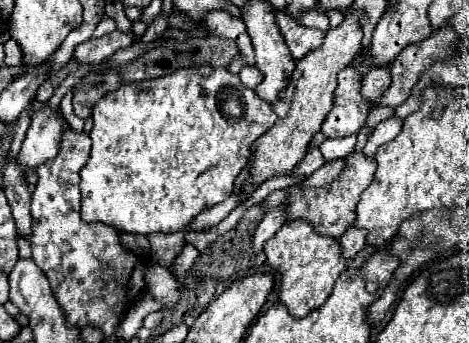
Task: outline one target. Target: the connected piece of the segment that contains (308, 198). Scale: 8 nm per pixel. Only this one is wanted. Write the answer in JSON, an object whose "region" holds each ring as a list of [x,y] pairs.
{"region":[[[354,151],[352,155],[348,155],[344,159],[344,169],[342,173],[326,187],[318,187],[318,189],[306,189],[306,187],[288,187],[286,189],[286,223],[294,221],[294,219],[306,219],[314,231],[318,231],[320,235],[328,235],[334,239],[340,239],[344,235],[344,231],[354,223],[356,219],[356,203],[360,193],[364,191],[366,183],[372,181],[376,171],[376,163],[374,159],[366,157],[362,151]]]}

